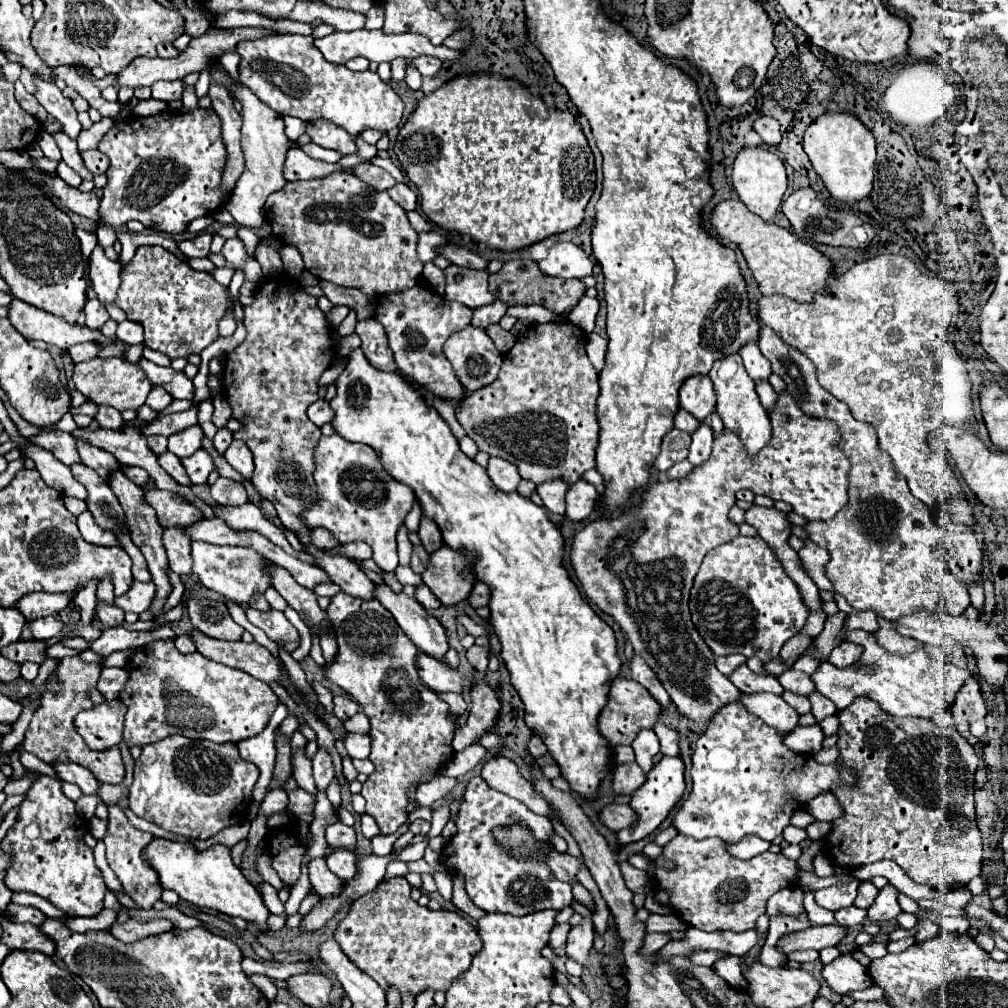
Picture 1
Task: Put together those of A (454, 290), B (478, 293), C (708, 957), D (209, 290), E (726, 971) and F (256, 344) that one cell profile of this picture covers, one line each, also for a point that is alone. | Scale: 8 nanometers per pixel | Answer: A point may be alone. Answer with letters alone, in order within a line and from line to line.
A B
C
D
E
F

